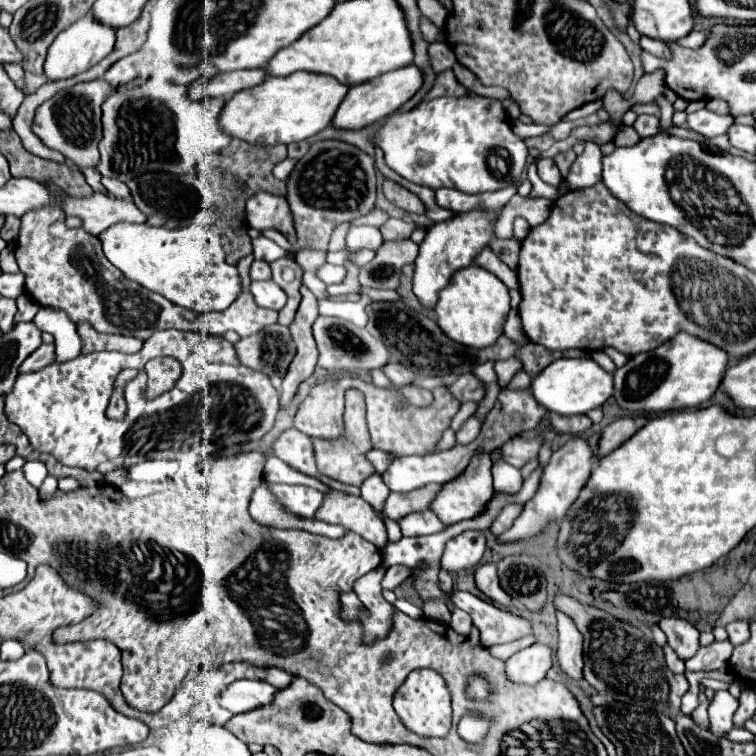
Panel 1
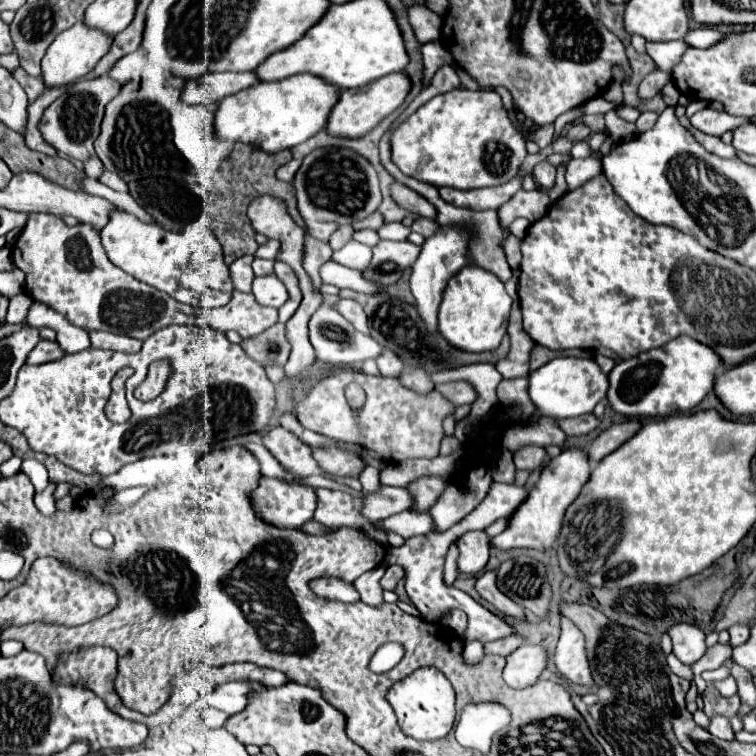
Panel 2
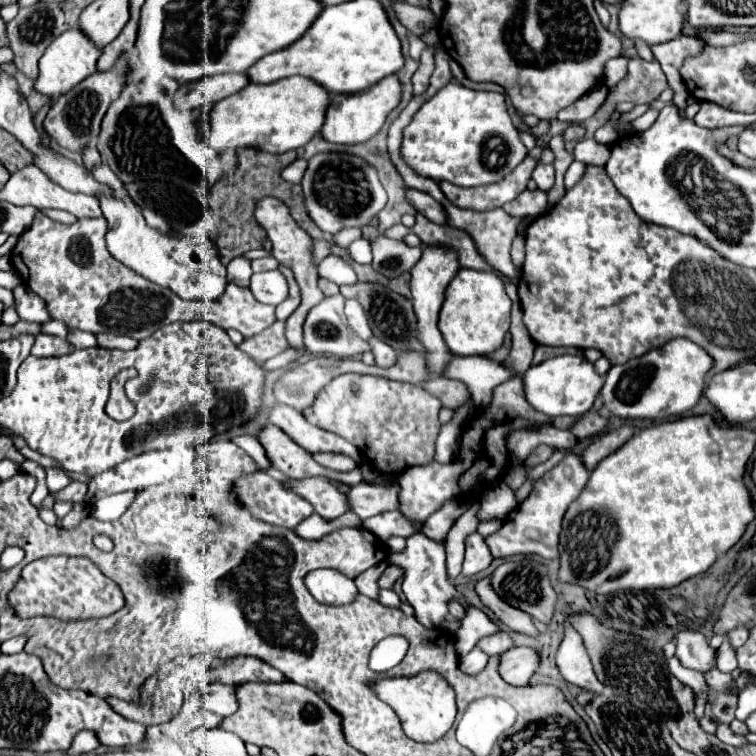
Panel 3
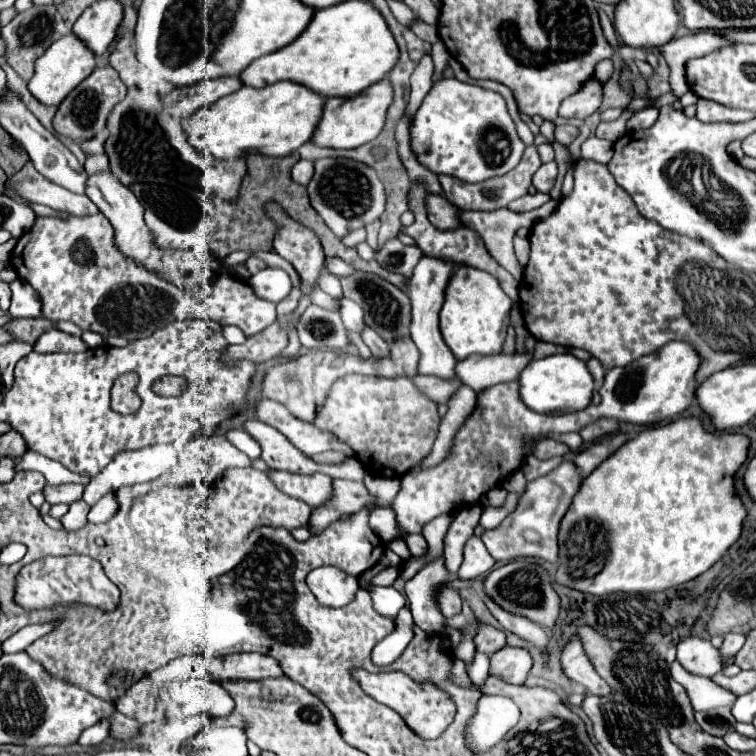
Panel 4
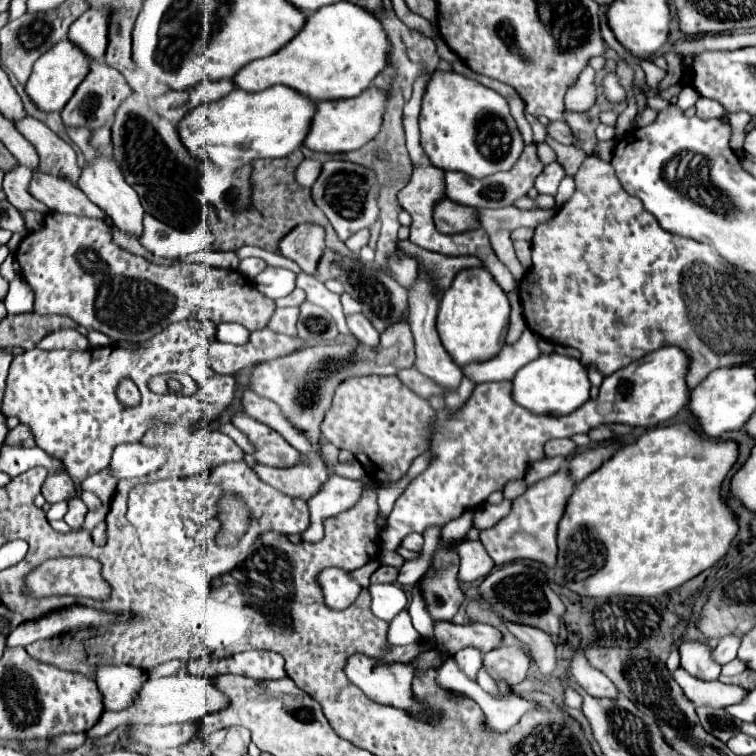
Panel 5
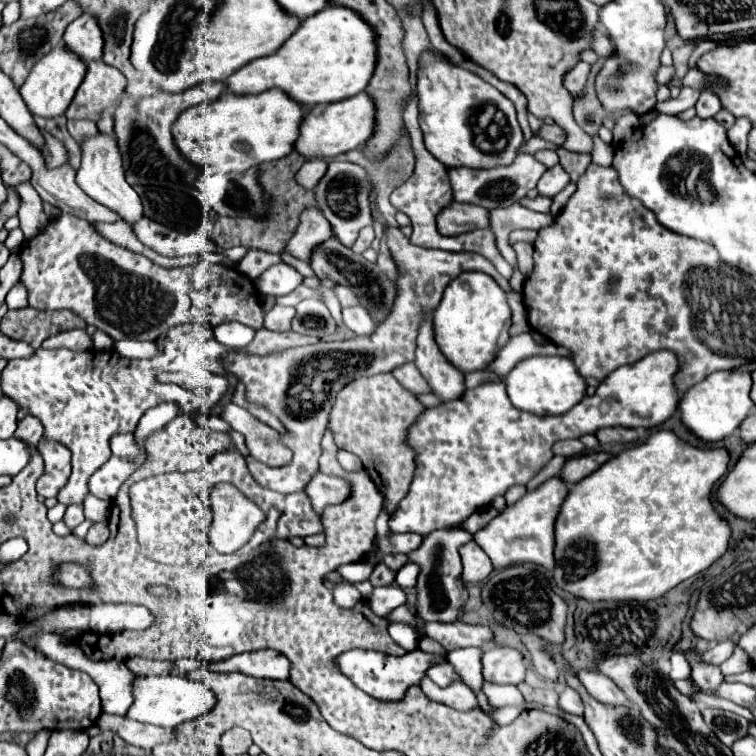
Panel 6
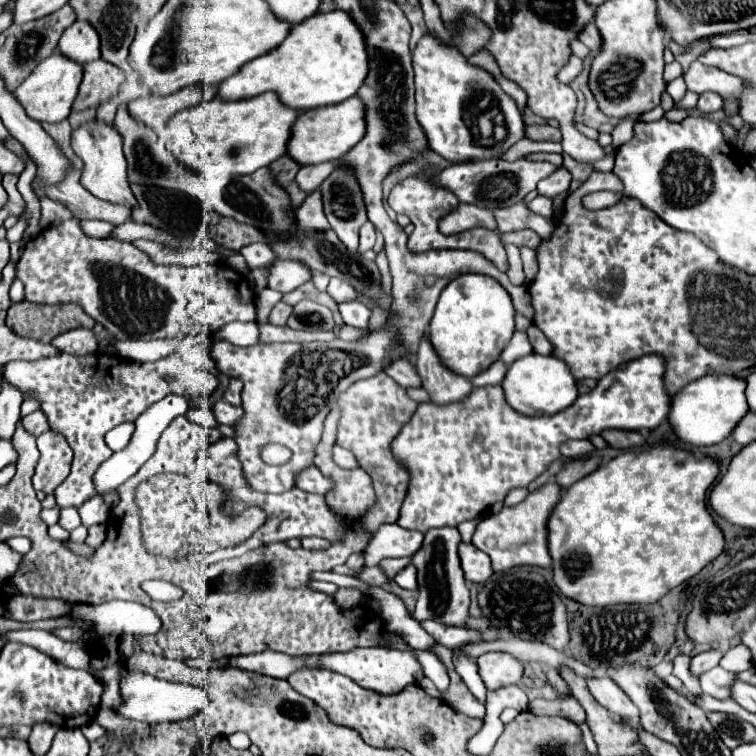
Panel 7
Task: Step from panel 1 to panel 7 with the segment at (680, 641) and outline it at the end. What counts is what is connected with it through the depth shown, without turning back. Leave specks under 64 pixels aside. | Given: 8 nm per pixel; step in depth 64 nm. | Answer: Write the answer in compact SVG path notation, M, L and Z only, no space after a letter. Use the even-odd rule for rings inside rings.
M720 666L704 672L698 676L700 680L700 686L704 690L704 694L708 696L714 696L718 700L724 700L724 698L730 698L730 686L734 682L734 674L722 670Z

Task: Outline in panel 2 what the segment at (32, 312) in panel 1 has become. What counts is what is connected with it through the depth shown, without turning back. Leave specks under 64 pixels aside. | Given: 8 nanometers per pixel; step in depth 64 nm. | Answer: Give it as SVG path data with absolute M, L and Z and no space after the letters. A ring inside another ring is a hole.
M18 294L10 298L10 310L8 310L8 322L12 324L22 324L28 316L28 308L32 306L34 300L28 298L28 294Z

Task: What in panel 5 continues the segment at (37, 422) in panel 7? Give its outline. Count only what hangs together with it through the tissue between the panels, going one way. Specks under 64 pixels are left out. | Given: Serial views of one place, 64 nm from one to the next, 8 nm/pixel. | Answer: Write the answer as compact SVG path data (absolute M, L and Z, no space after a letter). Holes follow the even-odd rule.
M18 424L14 430L8 432L4 444L24 444L24 448L30 448L30 446L34 446L34 438L26 426Z

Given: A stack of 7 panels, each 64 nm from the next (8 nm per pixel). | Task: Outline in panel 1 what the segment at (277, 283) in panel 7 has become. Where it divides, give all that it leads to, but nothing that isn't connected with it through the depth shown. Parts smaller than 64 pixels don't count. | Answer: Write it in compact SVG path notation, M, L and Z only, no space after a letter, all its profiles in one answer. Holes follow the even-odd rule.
M266 280L266 282L252 282L250 292L252 292L256 304L262 306L262 308L280 310L280 308L286 304L286 296L284 296L282 288L278 288L278 284L274 284L272 280Z

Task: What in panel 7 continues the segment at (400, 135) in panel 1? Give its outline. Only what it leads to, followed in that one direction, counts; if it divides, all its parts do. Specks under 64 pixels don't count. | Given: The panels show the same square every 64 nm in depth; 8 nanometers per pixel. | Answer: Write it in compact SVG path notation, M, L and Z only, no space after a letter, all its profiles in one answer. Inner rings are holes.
M426 34L414 50L416 74L416 118L424 126L428 146L444 160L472 162L498 160L512 144L524 138L524 122L516 102L502 92L494 78L468 64L452 46L444 46Z

